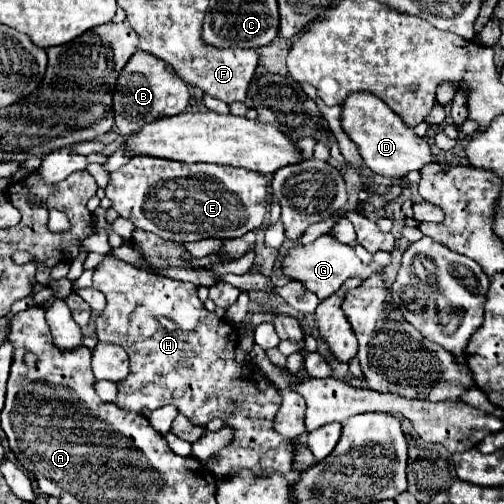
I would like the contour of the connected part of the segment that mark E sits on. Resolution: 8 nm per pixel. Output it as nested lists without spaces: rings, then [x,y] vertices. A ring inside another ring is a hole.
[[[149,155],[131,157],[121,169],[111,173],[111,181],[107,185],[107,197],[113,201],[113,209],[119,217],[125,217],[135,223],[135,227],[143,231],[151,231],[165,241],[201,241],[201,239],[233,239],[241,237],[247,231],[255,231],[263,225],[267,213],[267,191],[269,179],[261,173],[253,173],[247,169],[211,165],[211,163],[177,163]]]

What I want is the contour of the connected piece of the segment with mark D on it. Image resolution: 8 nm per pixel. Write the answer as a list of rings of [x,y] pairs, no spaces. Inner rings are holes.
[[[351,93],[341,103],[341,129],[347,133],[347,137],[357,145],[359,155],[363,157],[365,165],[383,177],[389,179],[401,179],[411,171],[423,169],[427,163],[431,163],[431,147],[423,137],[417,137],[413,129],[403,125],[401,117],[389,109],[387,103],[383,103],[379,97],[373,97],[371,93]]]

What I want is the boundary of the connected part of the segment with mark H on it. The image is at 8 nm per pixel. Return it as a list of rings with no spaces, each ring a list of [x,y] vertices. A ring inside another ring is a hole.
[[[105,255],[103,263],[95,269],[93,287],[99,289],[107,305],[95,317],[95,333],[99,341],[111,341],[121,345],[131,363],[129,375],[117,383],[119,395],[115,405],[127,411],[143,411],[143,409],[157,409],[163,405],[175,405],[179,413],[183,413],[193,425],[207,425],[211,419],[223,419],[225,427],[233,429],[233,441],[221,449],[215,457],[215,465],[211,473],[217,479],[233,477],[239,469],[249,469],[253,475],[273,475],[281,473],[287,481],[295,479],[293,473],[293,445],[289,439],[281,437],[273,431],[273,415],[281,405],[279,389],[265,377],[265,373],[255,365],[239,365],[235,361],[235,347],[237,347],[237,329],[235,325],[229,327],[225,319],[219,319],[215,313],[209,313],[201,299],[197,297],[197,287],[191,283],[171,281],[153,273],[145,273],[135,269],[133,265]]]

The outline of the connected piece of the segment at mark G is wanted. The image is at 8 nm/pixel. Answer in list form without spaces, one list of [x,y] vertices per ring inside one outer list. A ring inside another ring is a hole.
[[[323,235],[317,241],[313,241],[311,245],[299,245],[299,243],[291,245],[281,261],[281,271],[283,271],[283,277],[287,277],[291,281],[301,281],[309,291],[313,291],[323,301],[323,299],[331,297],[333,293],[337,293],[347,277],[359,275],[361,279],[367,279],[371,273],[382,269],[383,260],[385,260],[384,253],[376,253],[371,265],[363,265],[351,245],[343,245],[337,239],[333,239],[331,235]]]

